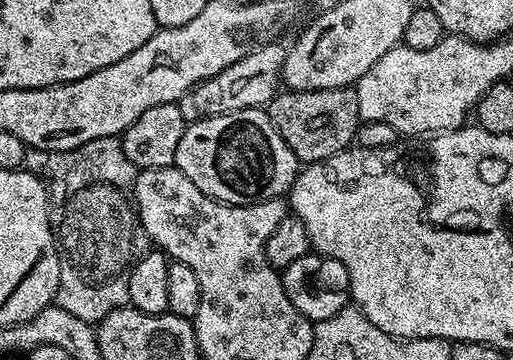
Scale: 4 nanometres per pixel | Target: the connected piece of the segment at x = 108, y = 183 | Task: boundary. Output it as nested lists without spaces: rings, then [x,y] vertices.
[[[117,137],[88,140],[88,144],[80,144],[71,150],[27,149],[25,169],[35,174],[45,184],[50,210],[56,210],[56,214],[58,214],[58,227],[54,229],[54,237],[58,244],[58,259],[60,260],[60,284],[58,285],[56,304],[60,308],[64,308],[64,312],[72,312],[72,316],[76,316],[79,320],[97,324],[101,322],[104,316],[108,316],[108,312],[127,305],[130,300],[128,296],[128,276],[132,276],[134,263],[140,257],[140,249],[138,250],[140,227],[138,225],[138,211],[134,205],[134,185],[138,179],[138,170],[132,164],[132,160],[128,160],[128,156],[124,156],[124,148]]]

